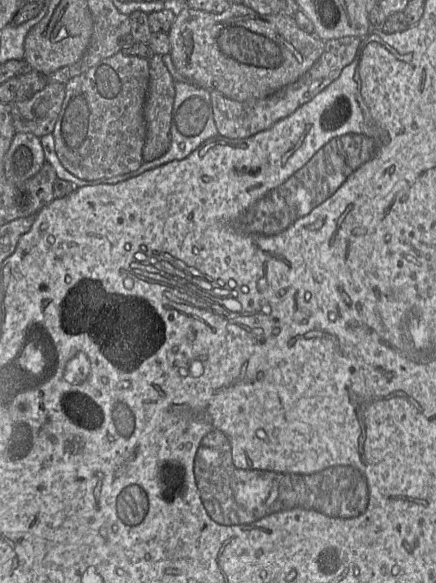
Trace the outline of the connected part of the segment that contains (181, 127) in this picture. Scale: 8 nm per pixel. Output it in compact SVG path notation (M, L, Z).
M175 81L175 100L172 111L172 124L171 124L171 144L168 151L161 157L152 160L150 162L144 162L139 169L122 174L119 176L114 176L110 178L100 178L96 180L83 180L80 179L69 171L67 171L60 163L58 156L55 151L55 140L52 133L40 137L42 144L44 156L46 162L48 162L54 168L58 178L72 182L76 187L84 186L95 186L100 184L116 184L128 180L130 178L136 177L148 170L162 166L168 162L174 160L182 160L188 157L195 149L202 145L205 141L217 137L218 131L215 125L215 120L213 117L213 109L211 102L210 91L197 87L193 84L184 81Z

